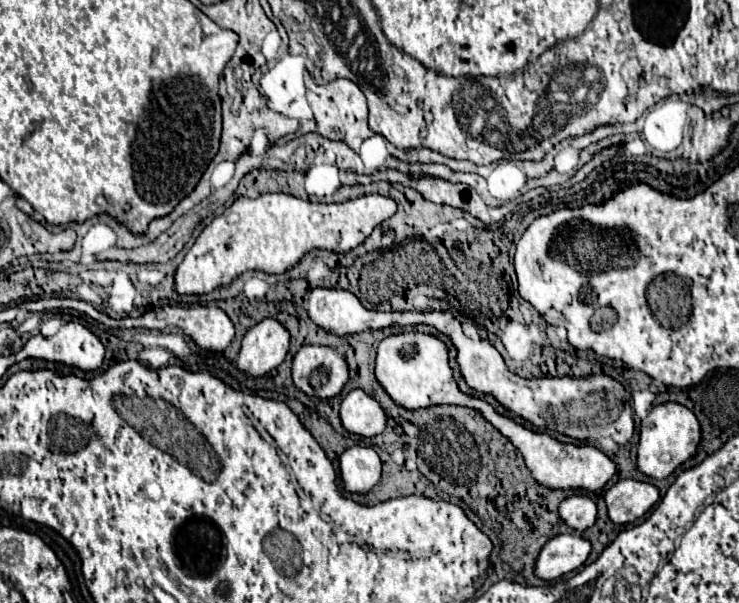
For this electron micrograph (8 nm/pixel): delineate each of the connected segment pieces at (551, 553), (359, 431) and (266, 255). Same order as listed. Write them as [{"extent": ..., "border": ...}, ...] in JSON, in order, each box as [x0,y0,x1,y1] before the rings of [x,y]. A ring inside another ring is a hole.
[{"extent":[536,535,592,581],"border":[[[556,535],[540,551],[536,561],[536,575],[550,581],[566,573],[572,573],[584,565],[592,551],[592,545],[582,535]]]},{"extent":[340,389,388,437],"border":[[[354,389],[344,397],[340,417],[346,431],[362,437],[380,435],[388,423],[388,415],[382,405],[362,389]]]},{"extent":[176,193,396,295],"border":[[[264,193],[256,199],[238,197],[220,217],[200,233],[184,261],[176,269],[176,291],[202,295],[220,283],[230,283],[248,269],[284,273],[310,249],[350,251],[360,245],[376,225],[396,213],[396,201],[380,193],[368,193],[344,203],[312,203],[286,193]]]}]

